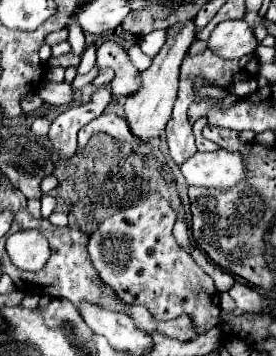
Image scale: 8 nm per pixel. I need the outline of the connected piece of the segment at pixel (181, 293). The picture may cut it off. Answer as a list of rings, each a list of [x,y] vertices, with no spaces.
[[[147,193],[141,203],[115,213],[91,233],[89,255],[99,277],[125,303],[145,305],[157,321],[169,321],[187,313],[201,335],[217,325],[219,293],[213,279],[177,245],[173,237],[175,221],[177,213],[169,203],[157,193]]]

